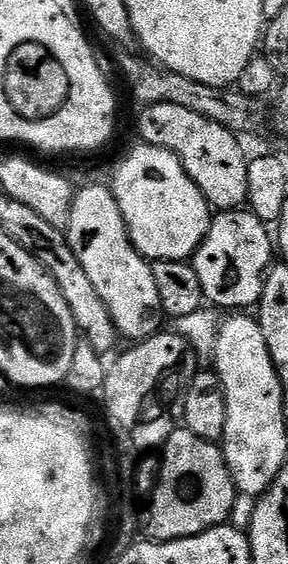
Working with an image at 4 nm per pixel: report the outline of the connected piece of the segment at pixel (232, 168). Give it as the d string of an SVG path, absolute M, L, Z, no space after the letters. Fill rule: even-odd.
M157 102L154 106L145 106L142 111L137 122L137 134L141 137L138 139L146 146L172 150L214 211L236 210L248 203L250 155L245 154L238 135L223 128L223 124L215 124L215 120L207 120L207 116L199 116L199 112L190 112L179 104Z

